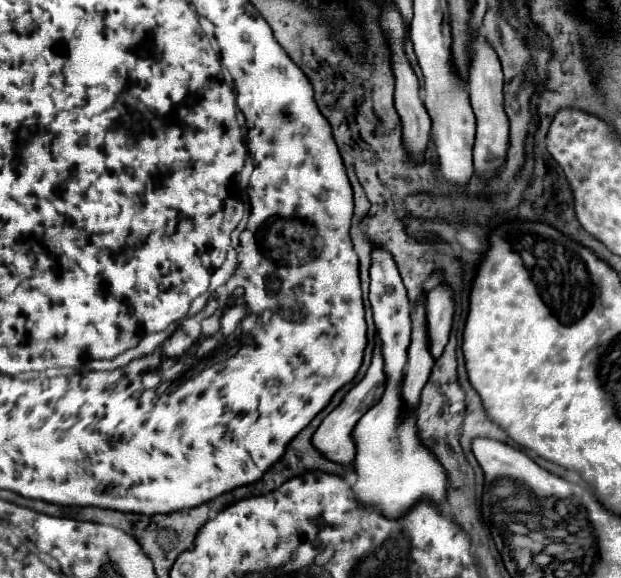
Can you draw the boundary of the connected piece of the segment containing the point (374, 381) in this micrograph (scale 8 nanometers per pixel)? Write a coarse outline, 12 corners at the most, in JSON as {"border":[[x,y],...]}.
{"border":[[379,340],[365,378],[321,422],[313,446],[351,464],[351,432],[385,386]]}

